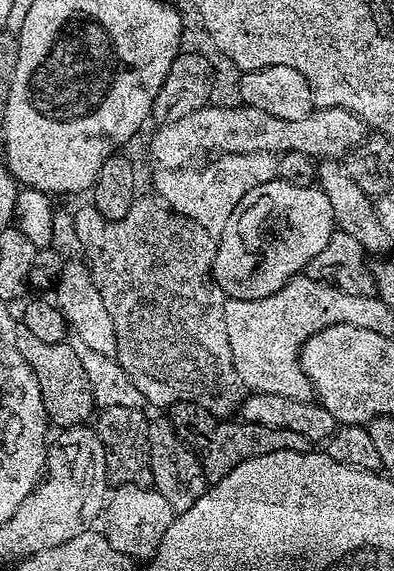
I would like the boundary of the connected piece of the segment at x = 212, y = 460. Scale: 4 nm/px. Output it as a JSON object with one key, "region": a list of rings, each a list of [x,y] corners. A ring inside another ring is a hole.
{"region":[[[179,402],[172,407],[171,421],[182,438],[197,451],[197,456],[201,459],[201,467],[205,470],[206,479],[209,480],[227,476],[227,472],[231,472],[237,463],[245,461],[246,458],[284,450],[308,454],[311,450],[309,438],[299,436],[299,432],[287,432],[287,428],[271,428],[244,420],[222,420],[190,402]]]}

